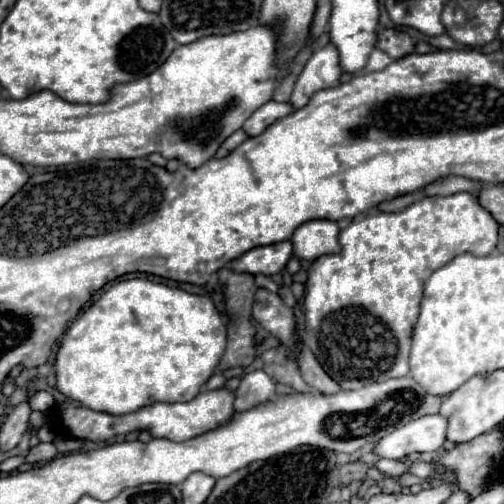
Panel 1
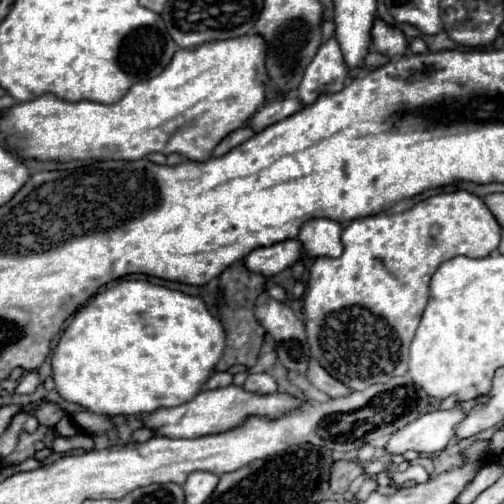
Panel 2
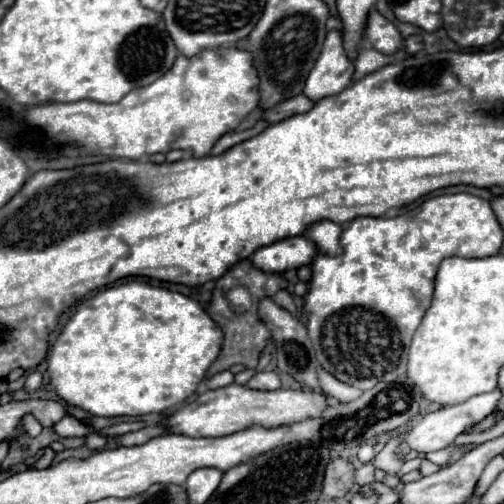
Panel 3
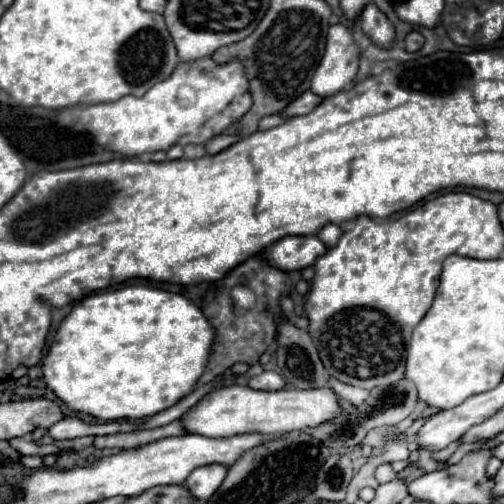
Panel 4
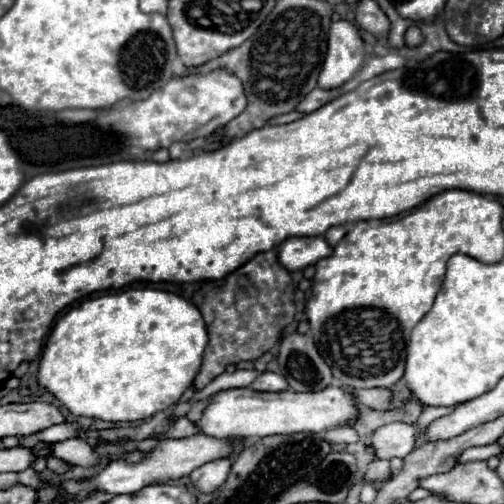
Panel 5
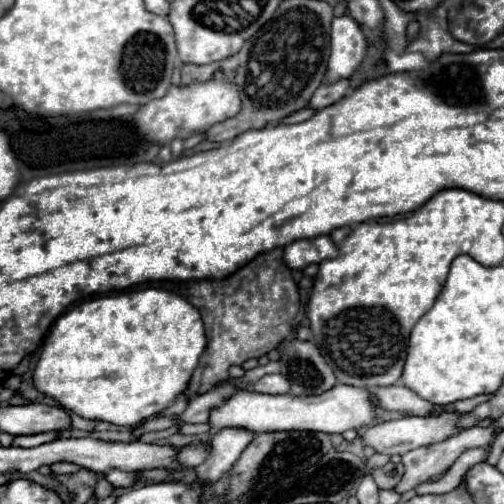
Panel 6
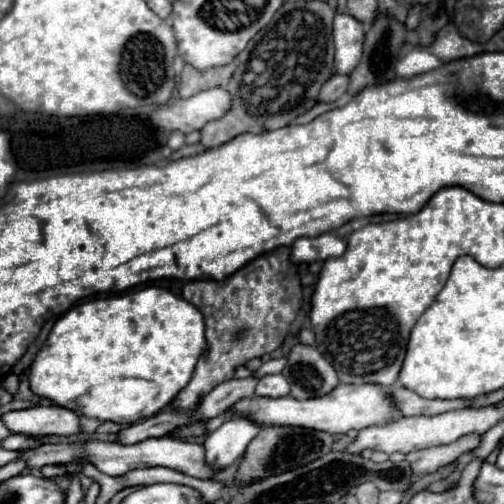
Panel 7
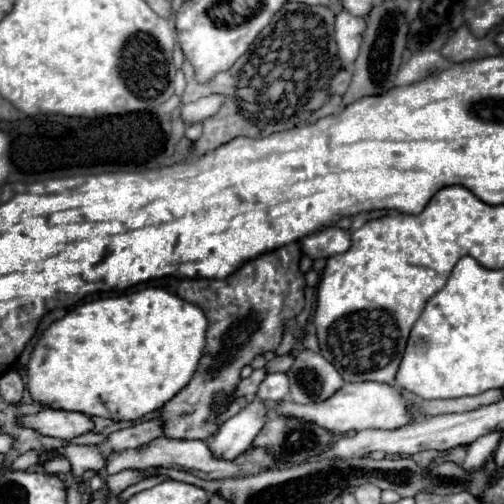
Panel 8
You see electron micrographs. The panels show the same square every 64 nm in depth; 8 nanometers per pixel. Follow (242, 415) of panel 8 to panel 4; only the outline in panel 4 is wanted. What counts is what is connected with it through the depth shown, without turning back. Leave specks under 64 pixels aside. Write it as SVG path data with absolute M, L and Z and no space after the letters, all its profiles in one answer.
M210 464L210 466L200 466L196 468L188 480L186 480L186 486L190 490L190 494L196 498L196 500L208 500L216 488L220 488L224 476L226 476L226 468L220 466L220 464Z

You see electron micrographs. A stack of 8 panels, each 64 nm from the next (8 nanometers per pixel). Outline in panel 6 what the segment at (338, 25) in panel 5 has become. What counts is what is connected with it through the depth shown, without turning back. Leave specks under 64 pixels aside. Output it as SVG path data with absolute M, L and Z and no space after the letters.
M350 16L332 20L330 32L330 58L326 68L326 82L350 78L362 64L366 54L366 38Z

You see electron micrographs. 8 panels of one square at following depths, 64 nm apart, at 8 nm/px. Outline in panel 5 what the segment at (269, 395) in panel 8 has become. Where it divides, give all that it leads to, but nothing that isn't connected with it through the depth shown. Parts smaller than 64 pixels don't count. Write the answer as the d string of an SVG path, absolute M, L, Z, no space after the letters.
M262 372L252 384L252 390L260 390L260 392L282 392L288 390L288 382L284 380L284 376L276 374L276 372Z

